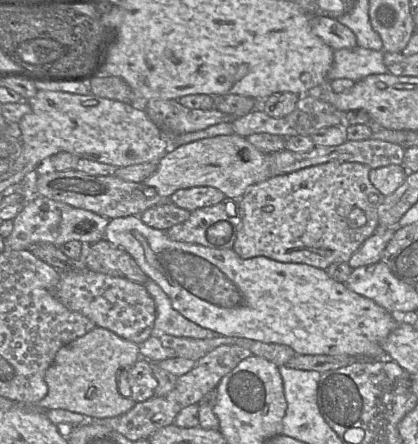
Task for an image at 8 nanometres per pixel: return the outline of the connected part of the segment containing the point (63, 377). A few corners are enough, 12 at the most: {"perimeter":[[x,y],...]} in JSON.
{"perimeter":[[95,327],[57,351],[36,408],[87,420],[136,402],[116,376],[139,345]]}

